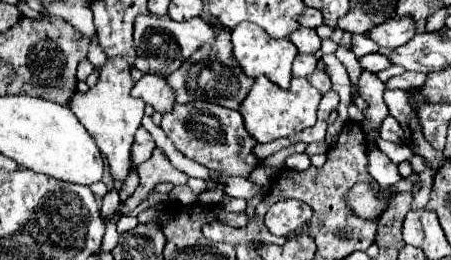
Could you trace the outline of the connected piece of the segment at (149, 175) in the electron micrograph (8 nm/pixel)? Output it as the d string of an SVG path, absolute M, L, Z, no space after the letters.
M156 148L150 156L150 160L146 160L138 170L138 176L140 176L140 186L138 190L132 194L132 198L128 198L124 202L124 206L128 210L134 210L144 198L148 198L148 194L152 192L152 188L158 184L158 182L172 182L172 184L186 184L188 182L188 176L180 170L176 170L170 160L166 158L164 150Z

